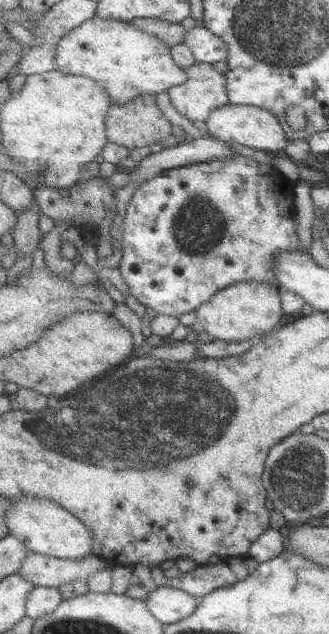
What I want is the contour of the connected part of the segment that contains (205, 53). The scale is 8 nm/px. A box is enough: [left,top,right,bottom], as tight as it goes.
[184,25,230,63]

